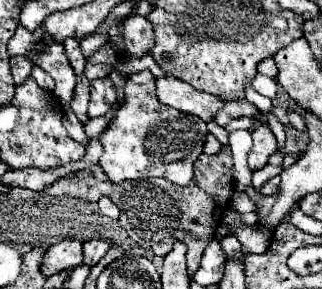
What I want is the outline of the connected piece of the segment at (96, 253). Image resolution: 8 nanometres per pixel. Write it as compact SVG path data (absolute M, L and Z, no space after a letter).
M93 239L93 241L87 241L85 245L83 245L83 253L85 253L85 263L83 265L87 265L87 267L93 267L93 265L97 265L99 261L101 261L101 257L107 253L107 249L111 247L111 243L107 241L99 241L99 239Z

